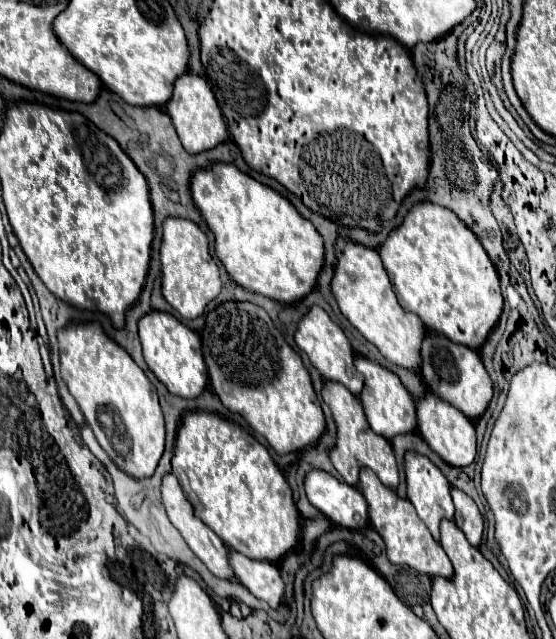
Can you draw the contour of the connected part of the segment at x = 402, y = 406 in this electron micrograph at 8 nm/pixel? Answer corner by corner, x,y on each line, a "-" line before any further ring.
361,355
355,357
355,367
365,379
365,387
359,395
359,401
365,409
365,415
367,415
367,421
369,421
371,429
377,435
383,435
385,439
401,435
403,431
413,431
415,423
417,423
417,419
415,419
415,401
409,395
409,391
403,387
403,383
399,381
399,377
395,373
391,373
389,369
385,369
383,365
379,365
377,361
361,357

